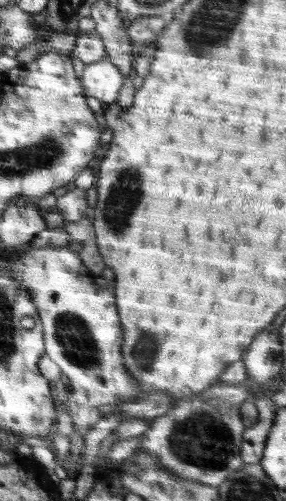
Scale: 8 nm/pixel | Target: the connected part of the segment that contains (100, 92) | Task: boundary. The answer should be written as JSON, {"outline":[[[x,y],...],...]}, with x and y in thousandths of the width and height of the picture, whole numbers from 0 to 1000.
{"outline":[[[367,114],[353,122],[297,128],[287,146],[290,172],[318,194],[374,210],[409,202],[437,150],[423,148],[406,128]]]}

